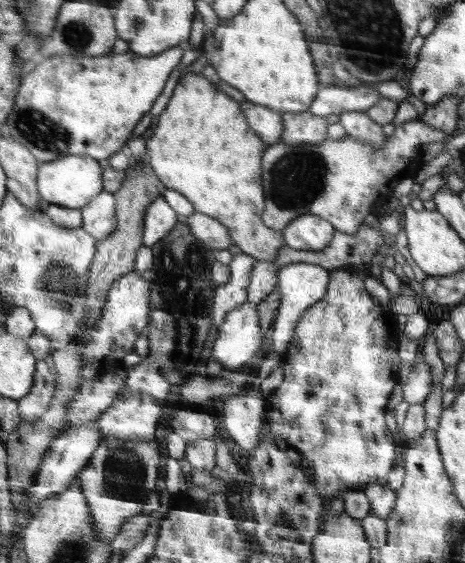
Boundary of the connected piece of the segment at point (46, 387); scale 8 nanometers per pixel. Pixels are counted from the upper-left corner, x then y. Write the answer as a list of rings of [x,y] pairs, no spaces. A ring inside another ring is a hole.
[[[38,360],[36,380],[28,396],[17,399],[18,415],[22,422],[32,423],[46,413],[55,393],[55,377],[46,360]]]

